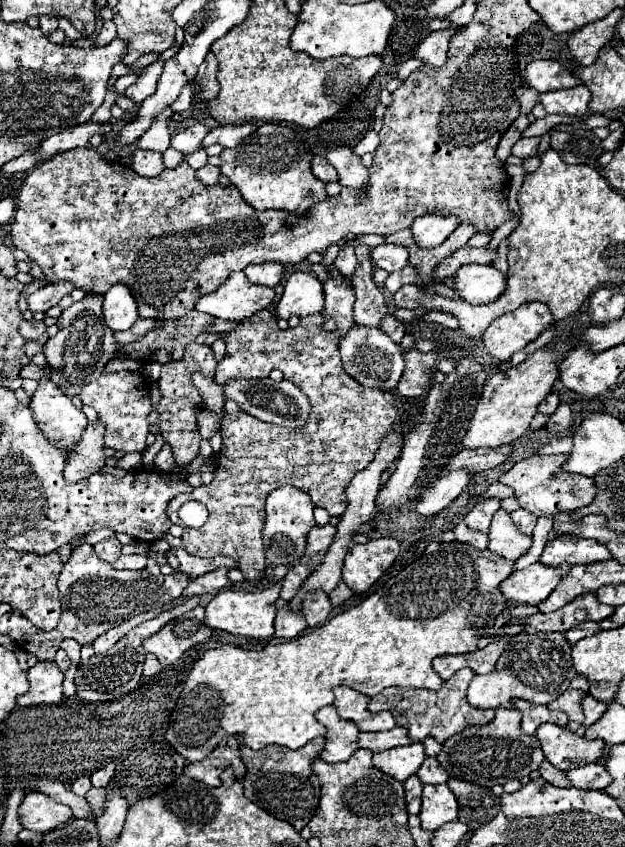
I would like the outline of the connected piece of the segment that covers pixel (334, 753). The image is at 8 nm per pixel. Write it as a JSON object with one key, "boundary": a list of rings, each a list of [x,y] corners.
{"boundary":[[[333,705],[319,709],[315,713],[315,719],[327,727],[327,735],[325,735],[327,741],[325,741],[325,747],[319,755],[323,761],[327,761],[327,763],[347,761],[359,749],[359,745],[357,745],[357,735],[359,735],[357,725],[341,719]]]}

